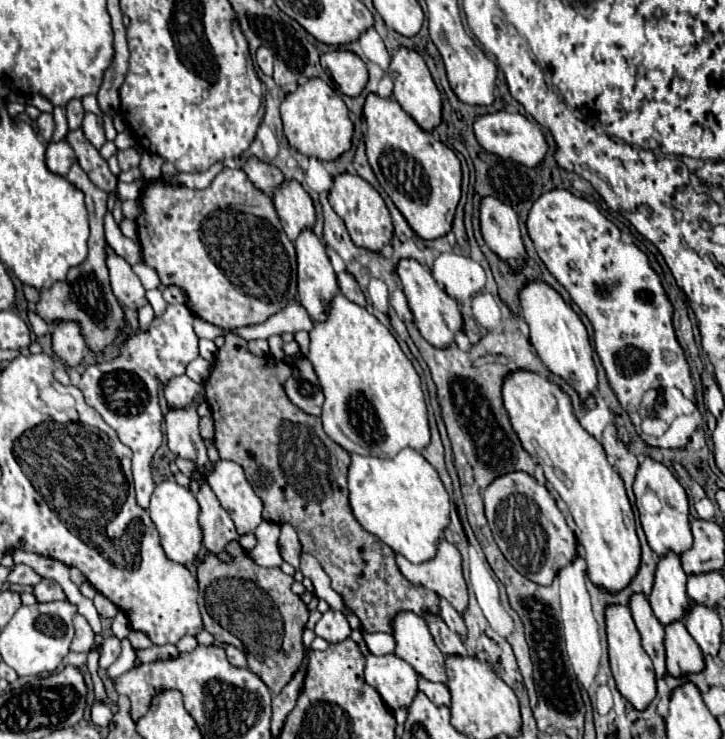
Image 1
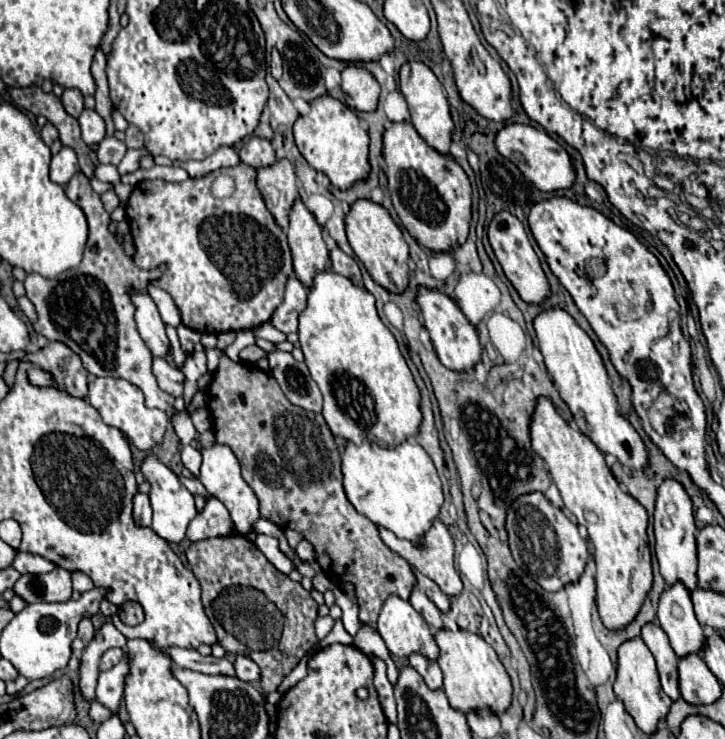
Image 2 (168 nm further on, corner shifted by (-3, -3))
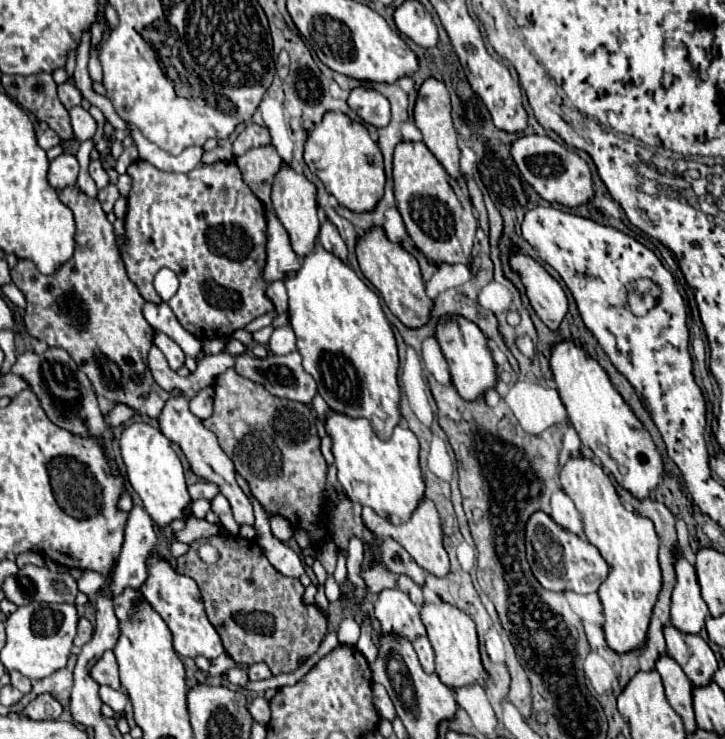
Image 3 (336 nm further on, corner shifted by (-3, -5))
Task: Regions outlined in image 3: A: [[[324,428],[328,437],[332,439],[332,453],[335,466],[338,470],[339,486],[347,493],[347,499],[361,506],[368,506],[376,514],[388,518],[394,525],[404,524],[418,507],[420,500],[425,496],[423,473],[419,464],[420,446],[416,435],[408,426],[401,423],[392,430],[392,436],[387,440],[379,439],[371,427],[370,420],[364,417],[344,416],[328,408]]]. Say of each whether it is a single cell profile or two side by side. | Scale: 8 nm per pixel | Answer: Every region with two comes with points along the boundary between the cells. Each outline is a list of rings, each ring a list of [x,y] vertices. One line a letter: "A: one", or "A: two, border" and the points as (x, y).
A: one

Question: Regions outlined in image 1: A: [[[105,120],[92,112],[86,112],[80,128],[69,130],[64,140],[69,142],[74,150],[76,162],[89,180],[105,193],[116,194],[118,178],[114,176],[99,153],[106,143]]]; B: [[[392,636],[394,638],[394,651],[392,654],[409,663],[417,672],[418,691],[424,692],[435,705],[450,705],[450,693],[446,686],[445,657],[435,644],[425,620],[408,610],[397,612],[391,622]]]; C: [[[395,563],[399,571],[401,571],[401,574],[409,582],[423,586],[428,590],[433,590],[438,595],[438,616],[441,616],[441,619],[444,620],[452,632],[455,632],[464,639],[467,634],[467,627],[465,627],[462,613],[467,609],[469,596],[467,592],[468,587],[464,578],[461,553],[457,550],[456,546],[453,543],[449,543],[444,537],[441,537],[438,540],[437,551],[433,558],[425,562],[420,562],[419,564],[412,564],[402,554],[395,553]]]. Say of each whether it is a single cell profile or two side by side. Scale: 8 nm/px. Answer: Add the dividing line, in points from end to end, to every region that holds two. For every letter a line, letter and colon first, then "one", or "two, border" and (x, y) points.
A: two, border (79, 129), (87, 139), (98, 149)
B: two, border (417, 673), (427, 679), (445, 683)
C: two, border (438, 597), (444, 597), (461, 613)

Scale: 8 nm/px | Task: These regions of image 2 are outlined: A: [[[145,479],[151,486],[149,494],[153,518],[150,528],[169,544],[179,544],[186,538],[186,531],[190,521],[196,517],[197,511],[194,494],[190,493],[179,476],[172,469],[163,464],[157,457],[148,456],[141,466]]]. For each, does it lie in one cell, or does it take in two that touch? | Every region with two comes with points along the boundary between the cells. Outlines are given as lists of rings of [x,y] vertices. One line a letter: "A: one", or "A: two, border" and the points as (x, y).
A: one

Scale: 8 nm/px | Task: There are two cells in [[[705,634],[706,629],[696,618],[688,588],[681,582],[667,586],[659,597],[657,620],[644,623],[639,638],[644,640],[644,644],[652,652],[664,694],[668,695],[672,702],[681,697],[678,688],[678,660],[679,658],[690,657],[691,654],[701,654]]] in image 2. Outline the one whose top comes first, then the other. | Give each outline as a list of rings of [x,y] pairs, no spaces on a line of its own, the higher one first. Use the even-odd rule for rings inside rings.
[[[673,583],[673,585],[667,586],[663,594],[660,594],[657,622],[659,622],[661,630],[665,631],[677,658],[690,657],[691,654],[701,654],[704,647],[706,629],[696,618],[690,592],[684,586],[684,583]]]
[[[657,620],[644,623],[640,630],[640,636],[648,650],[652,652],[656,660],[659,680],[665,695],[668,695],[672,702],[680,696],[678,688],[678,660],[674,653],[665,631]]]

